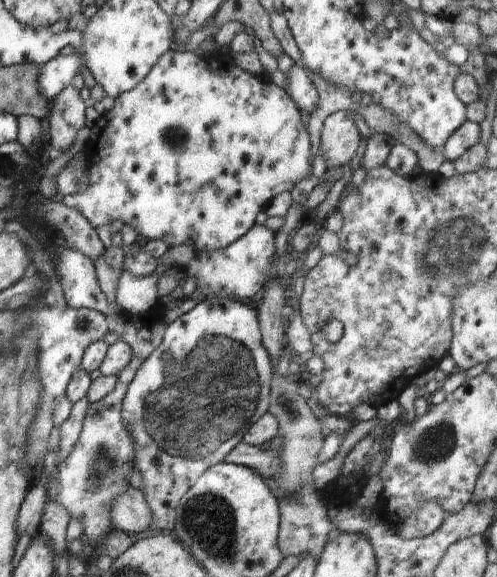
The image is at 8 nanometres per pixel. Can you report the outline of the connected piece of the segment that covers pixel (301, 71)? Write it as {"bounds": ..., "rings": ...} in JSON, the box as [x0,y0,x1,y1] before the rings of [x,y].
{"bounds":[284,64,319,114],"rings":[[[294,64],[285,74],[284,91],[300,111],[312,114],[317,108],[319,95],[306,69]]]}

